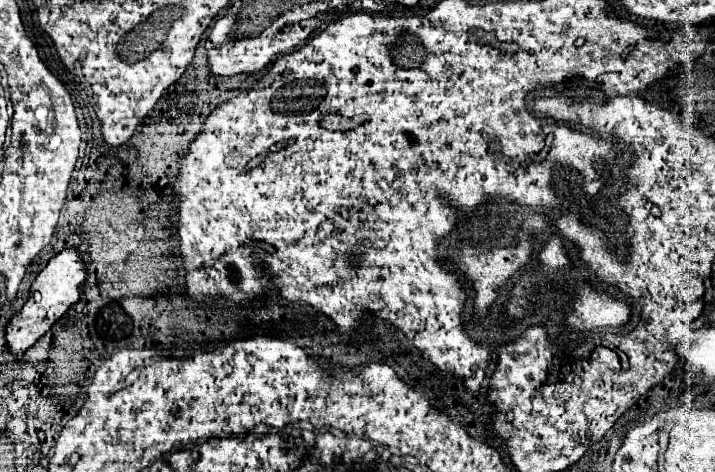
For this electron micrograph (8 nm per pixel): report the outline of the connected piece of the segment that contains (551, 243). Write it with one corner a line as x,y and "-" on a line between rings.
551,235
547,239
547,245
539,253
539,263
545,265
545,267
565,267
565,265
569,265
569,259
565,255
565,247
563,247
559,235

